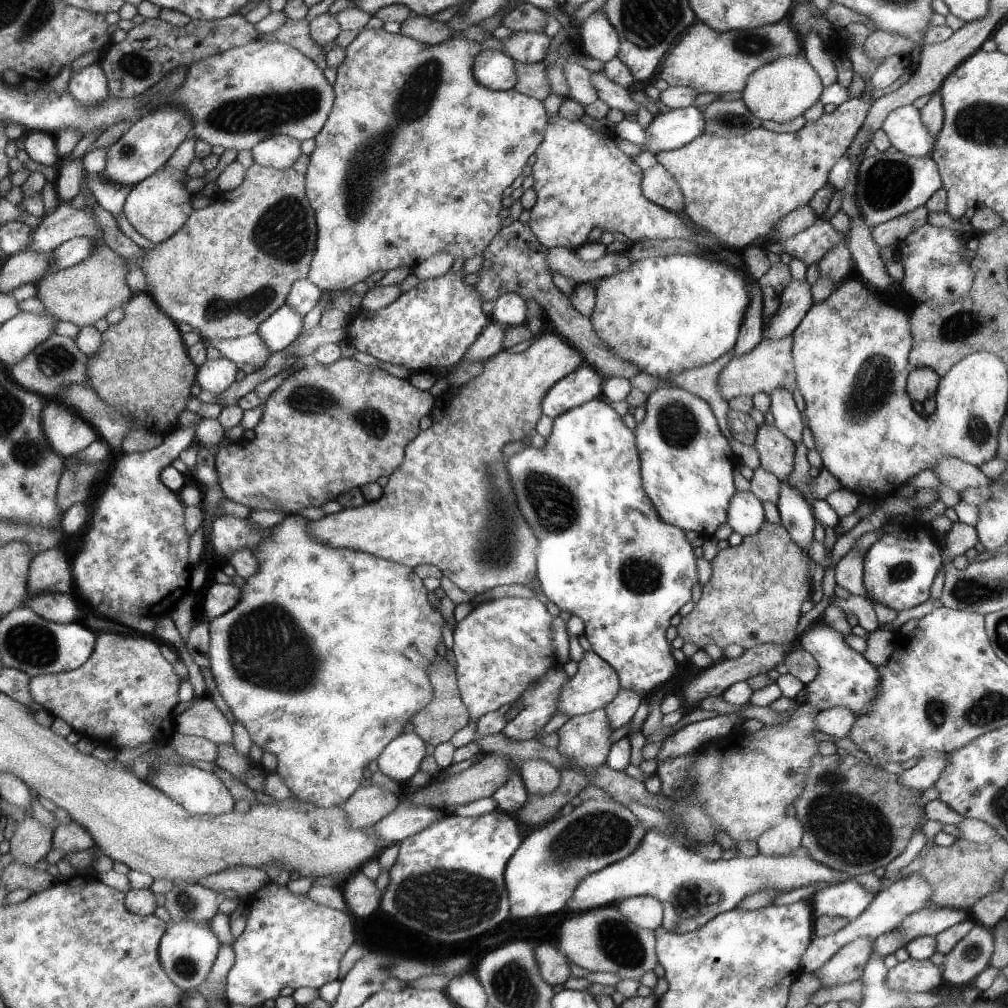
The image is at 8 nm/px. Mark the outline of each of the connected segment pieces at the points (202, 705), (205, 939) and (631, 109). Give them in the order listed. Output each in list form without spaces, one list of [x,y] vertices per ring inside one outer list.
[[[208,695],[194,698],[184,712],[176,715],[176,730],[207,738],[217,745],[232,744],[232,725]]]
[[[171,921],[165,936],[159,942],[159,959],[172,982],[183,991],[190,991],[198,989],[204,983],[218,956],[218,950],[220,944],[212,934],[210,923],[206,925],[192,921]]]
[[[602,71],[591,72],[591,81],[598,93],[599,100],[606,102],[611,109],[620,109],[625,116],[637,114],[638,104],[630,98],[632,89],[612,82]]]

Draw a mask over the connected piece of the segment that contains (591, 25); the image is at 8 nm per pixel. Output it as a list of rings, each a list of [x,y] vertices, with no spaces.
[[[602,10],[588,16],[577,29],[583,54],[602,60],[605,64],[617,56],[621,42],[618,33]]]

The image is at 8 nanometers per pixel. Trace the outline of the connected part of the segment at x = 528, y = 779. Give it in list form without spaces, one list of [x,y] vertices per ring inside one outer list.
[[[524,759],[520,770],[520,776],[530,795],[546,796],[561,783],[561,772],[540,759]]]

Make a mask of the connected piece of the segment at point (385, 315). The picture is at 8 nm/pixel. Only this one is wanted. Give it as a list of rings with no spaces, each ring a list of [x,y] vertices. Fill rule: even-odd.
[[[463,269],[456,274],[446,273],[444,276],[426,279],[405,293],[402,293],[392,304],[381,308],[379,311],[369,311],[358,308],[351,315],[348,325],[345,327],[347,342],[350,342],[356,350],[364,354],[372,354],[380,361],[391,362],[405,366],[413,372],[435,372],[441,374],[458,365],[467,354],[479,334],[492,322],[484,312],[483,296],[474,286],[464,284],[462,276],[467,275]]]

